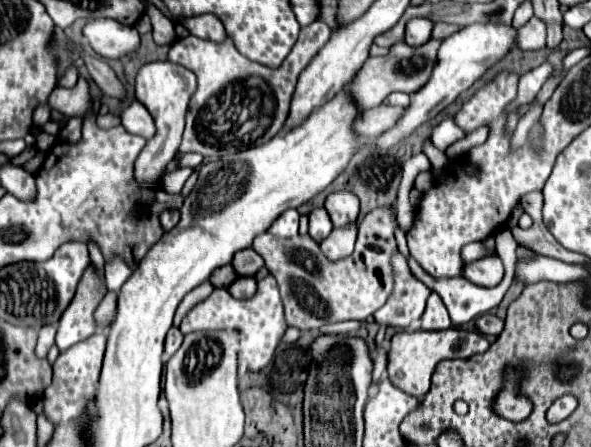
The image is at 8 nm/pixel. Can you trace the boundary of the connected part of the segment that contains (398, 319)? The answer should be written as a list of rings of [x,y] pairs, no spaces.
[[[399,252],[393,256],[393,266],[395,290],[373,316],[379,324],[407,328],[413,320],[421,318],[431,290],[409,272],[409,266]]]

